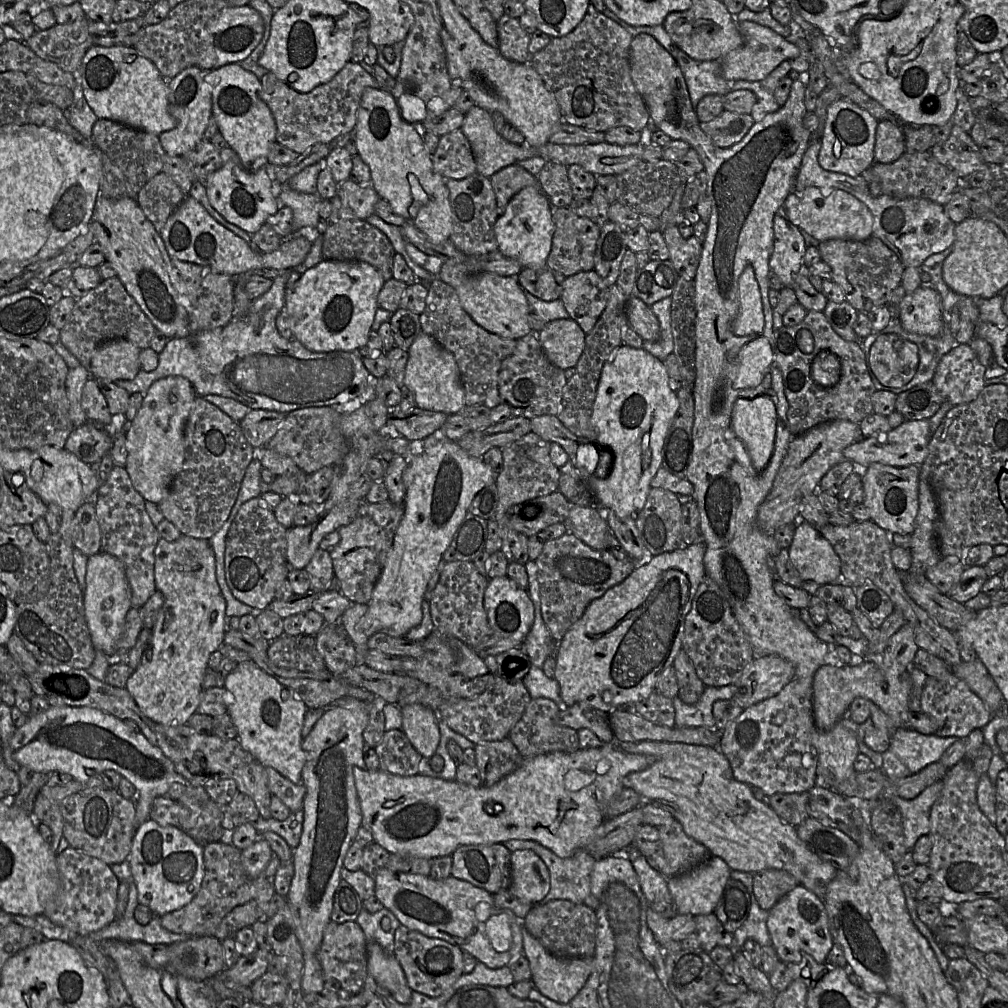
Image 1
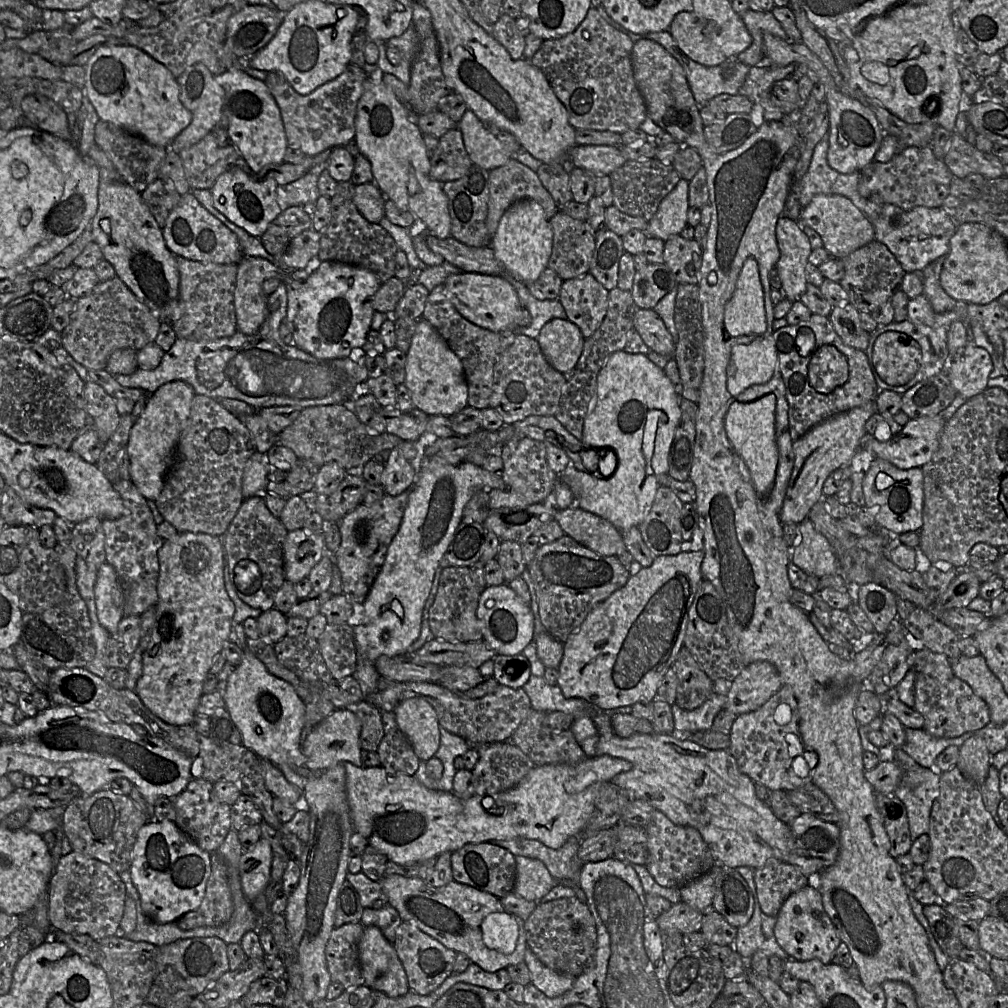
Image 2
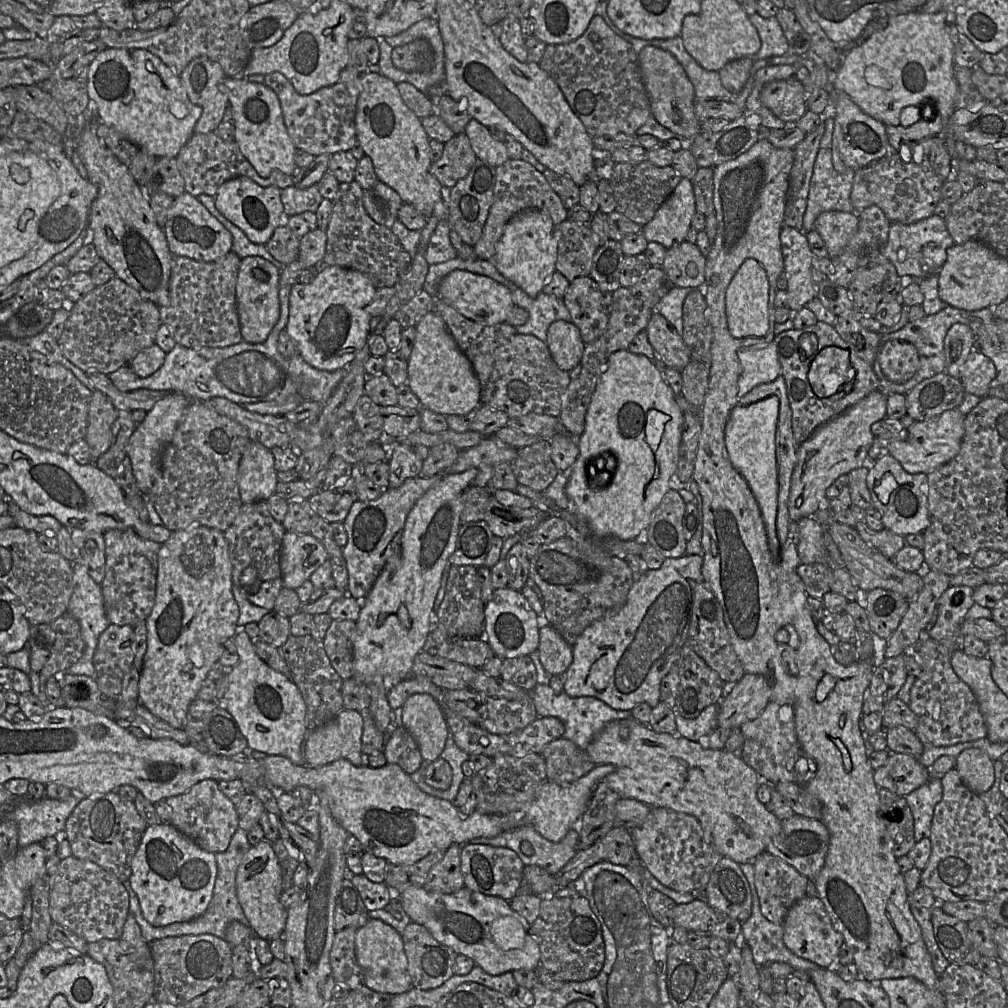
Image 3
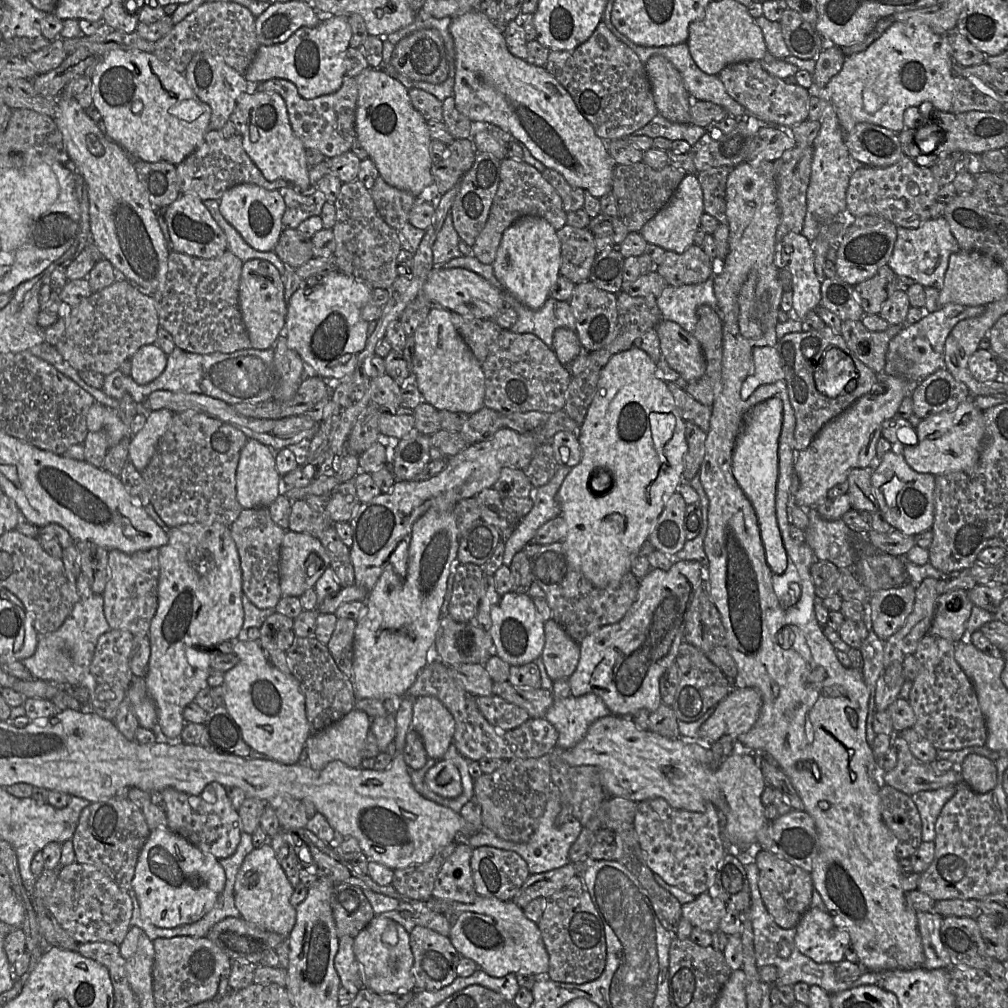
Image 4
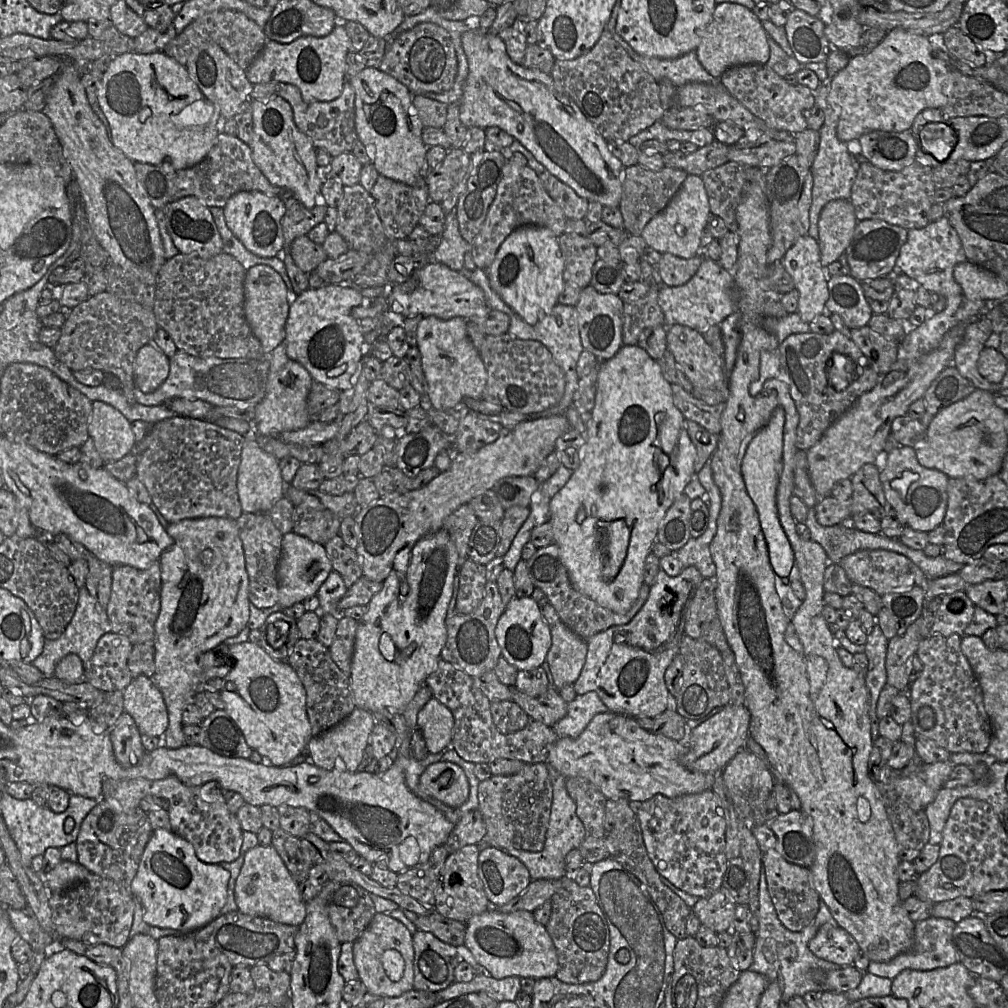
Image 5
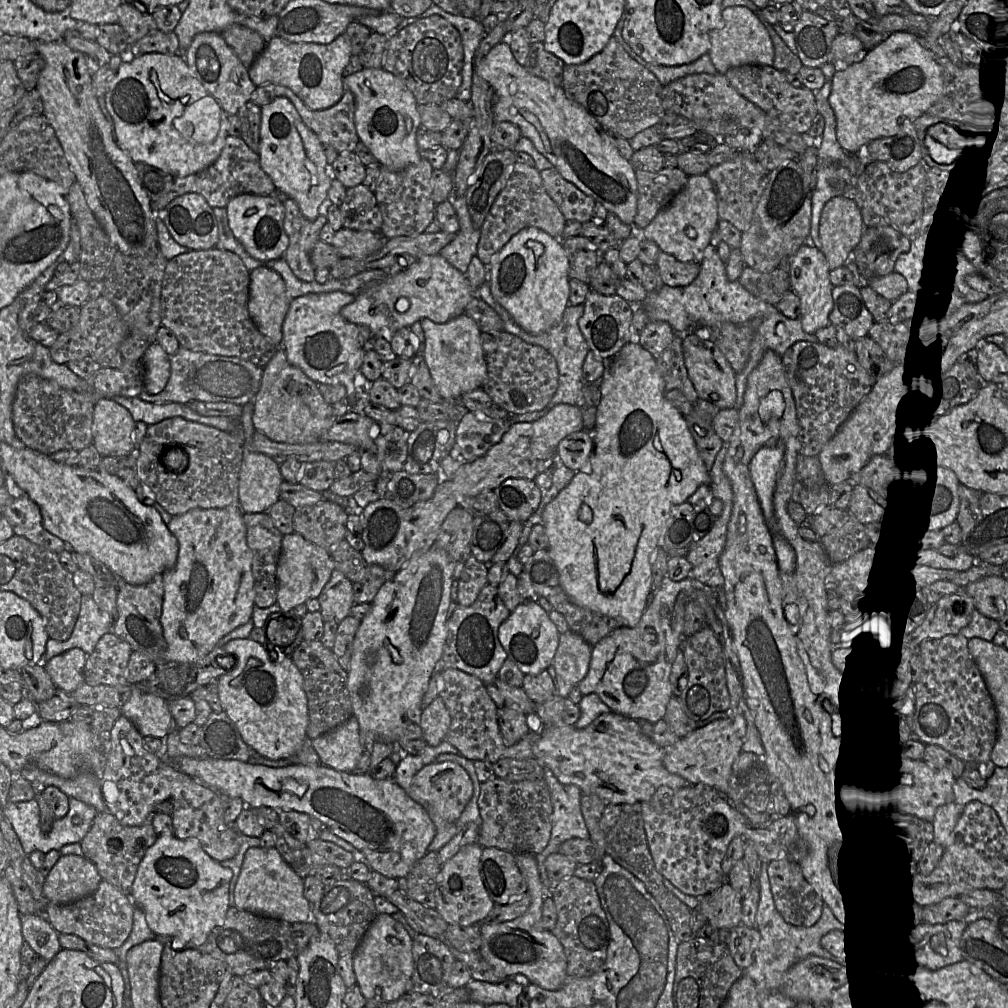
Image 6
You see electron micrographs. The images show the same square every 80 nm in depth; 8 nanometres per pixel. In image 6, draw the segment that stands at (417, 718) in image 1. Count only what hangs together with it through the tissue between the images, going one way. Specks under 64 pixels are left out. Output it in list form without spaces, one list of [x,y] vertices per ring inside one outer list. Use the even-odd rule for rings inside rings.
[[[438,695],[422,710],[419,726],[429,746],[437,746],[446,739],[451,723],[450,714],[443,699]]]

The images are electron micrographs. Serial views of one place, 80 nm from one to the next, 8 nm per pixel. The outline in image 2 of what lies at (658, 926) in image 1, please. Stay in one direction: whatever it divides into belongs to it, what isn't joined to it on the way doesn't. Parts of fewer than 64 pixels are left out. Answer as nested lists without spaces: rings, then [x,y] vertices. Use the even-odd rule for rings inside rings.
[[[684,902],[672,905],[671,909],[656,918],[664,936],[679,932],[683,935],[701,932],[704,913],[695,910]]]

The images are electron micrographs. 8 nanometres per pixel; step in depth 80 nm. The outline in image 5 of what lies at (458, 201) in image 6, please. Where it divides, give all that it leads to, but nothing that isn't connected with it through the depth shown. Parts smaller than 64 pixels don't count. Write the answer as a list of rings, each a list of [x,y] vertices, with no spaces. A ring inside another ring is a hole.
[[[454,208],[446,215],[440,242],[433,252],[433,260],[443,263],[455,271],[461,271],[464,267],[464,254],[470,249],[471,244],[459,232]]]

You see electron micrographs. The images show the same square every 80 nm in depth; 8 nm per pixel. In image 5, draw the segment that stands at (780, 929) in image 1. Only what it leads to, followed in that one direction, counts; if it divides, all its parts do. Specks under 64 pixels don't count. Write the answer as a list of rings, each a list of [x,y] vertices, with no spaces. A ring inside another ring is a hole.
[[[824,924],[809,942],[809,949],[818,958],[839,966],[853,965],[860,947],[854,937],[840,927]]]

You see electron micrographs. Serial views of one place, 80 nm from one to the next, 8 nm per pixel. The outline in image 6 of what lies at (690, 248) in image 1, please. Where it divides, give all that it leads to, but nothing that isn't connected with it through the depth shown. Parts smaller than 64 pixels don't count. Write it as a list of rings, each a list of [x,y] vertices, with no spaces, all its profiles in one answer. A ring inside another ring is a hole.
[[[659,251],[655,265],[662,282],[670,287],[684,287],[690,284],[698,275],[698,263],[681,262],[670,254]]]

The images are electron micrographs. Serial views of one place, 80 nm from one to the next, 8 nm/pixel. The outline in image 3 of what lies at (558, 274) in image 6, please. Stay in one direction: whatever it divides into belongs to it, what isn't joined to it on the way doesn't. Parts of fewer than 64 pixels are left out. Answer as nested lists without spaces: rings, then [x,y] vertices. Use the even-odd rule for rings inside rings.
[[[531,209],[516,214],[505,225],[492,262],[505,278],[529,296],[535,297],[542,292],[547,280],[556,271],[557,252],[555,224],[544,211]]]

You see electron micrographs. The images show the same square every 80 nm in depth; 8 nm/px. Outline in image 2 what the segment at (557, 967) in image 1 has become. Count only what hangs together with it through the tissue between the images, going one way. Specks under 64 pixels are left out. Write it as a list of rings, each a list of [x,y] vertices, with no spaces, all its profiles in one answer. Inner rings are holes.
[[[529,947],[525,952],[524,961],[531,974],[531,984],[547,997],[558,997],[572,988],[575,978],[557,973],[546,967]]]

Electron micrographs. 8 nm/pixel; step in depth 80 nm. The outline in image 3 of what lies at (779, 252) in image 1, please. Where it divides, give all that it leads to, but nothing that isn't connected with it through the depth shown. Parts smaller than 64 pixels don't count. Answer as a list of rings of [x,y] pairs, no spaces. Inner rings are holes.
[[[784,225],[780,242],[788,283],[788,307],[799,311],[818,296],[818,285],[813,282],[811,275],[813,253],[802,230]]]

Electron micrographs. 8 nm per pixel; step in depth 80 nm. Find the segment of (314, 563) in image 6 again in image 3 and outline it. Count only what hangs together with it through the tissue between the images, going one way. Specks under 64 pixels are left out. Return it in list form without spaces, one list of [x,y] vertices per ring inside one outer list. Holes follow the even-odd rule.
[[[286,531],[281,549],[283,587],[296,590],[327,559],[328,553],[317,538]]]

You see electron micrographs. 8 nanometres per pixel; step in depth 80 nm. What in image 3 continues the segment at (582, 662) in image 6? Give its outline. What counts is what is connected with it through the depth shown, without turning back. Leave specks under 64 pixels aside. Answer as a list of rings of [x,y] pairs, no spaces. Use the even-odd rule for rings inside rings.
[[[549,624],[539,631],[537,651],[542,666],[550,675],[565,673],[573,660],[572,646]]]

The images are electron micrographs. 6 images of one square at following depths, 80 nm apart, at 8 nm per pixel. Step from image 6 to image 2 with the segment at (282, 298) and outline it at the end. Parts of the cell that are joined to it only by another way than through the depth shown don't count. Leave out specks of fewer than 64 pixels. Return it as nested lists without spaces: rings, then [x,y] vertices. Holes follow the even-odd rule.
[[[244,256],[238,265],[236,287],[234,291],[234,307],[237,330],[246,335],[256,334],[268,315],[268,296],[262,290],[262,284],[269,278],[280,278],[284,281],[283,269],[261,257]]]

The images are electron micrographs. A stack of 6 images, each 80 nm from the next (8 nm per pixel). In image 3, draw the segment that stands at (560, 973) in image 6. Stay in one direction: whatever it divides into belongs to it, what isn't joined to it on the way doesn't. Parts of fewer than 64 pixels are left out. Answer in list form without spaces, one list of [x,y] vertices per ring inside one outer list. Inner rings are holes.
[[[411,885],[401,892],[390,889],[390,898],[399,898],[412,922],[426,927],[441,944],[450,947],[457,954],[471,958],[490,975],[497,976],[518,969],[537,971],[540,968],[540,948],[530,934],[531,924],[511,908],[510,901],[484,895],[466,886],[454,893],[442,894],[430,892],[424,886]]]

